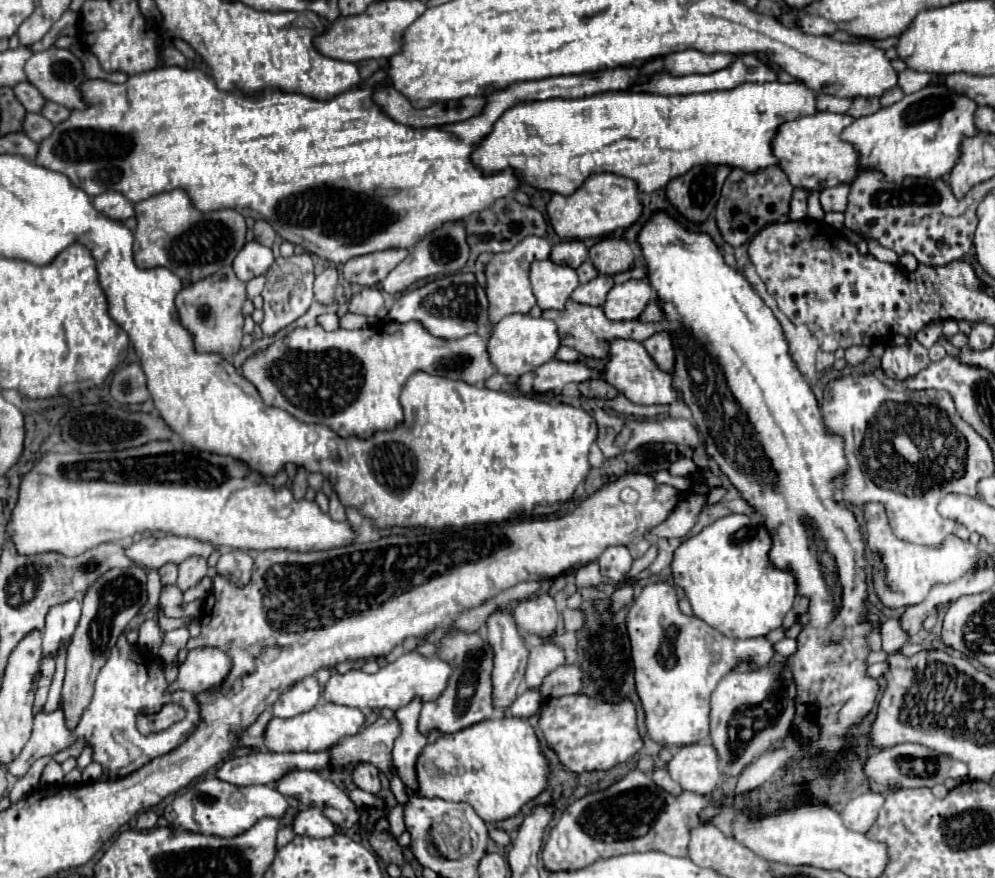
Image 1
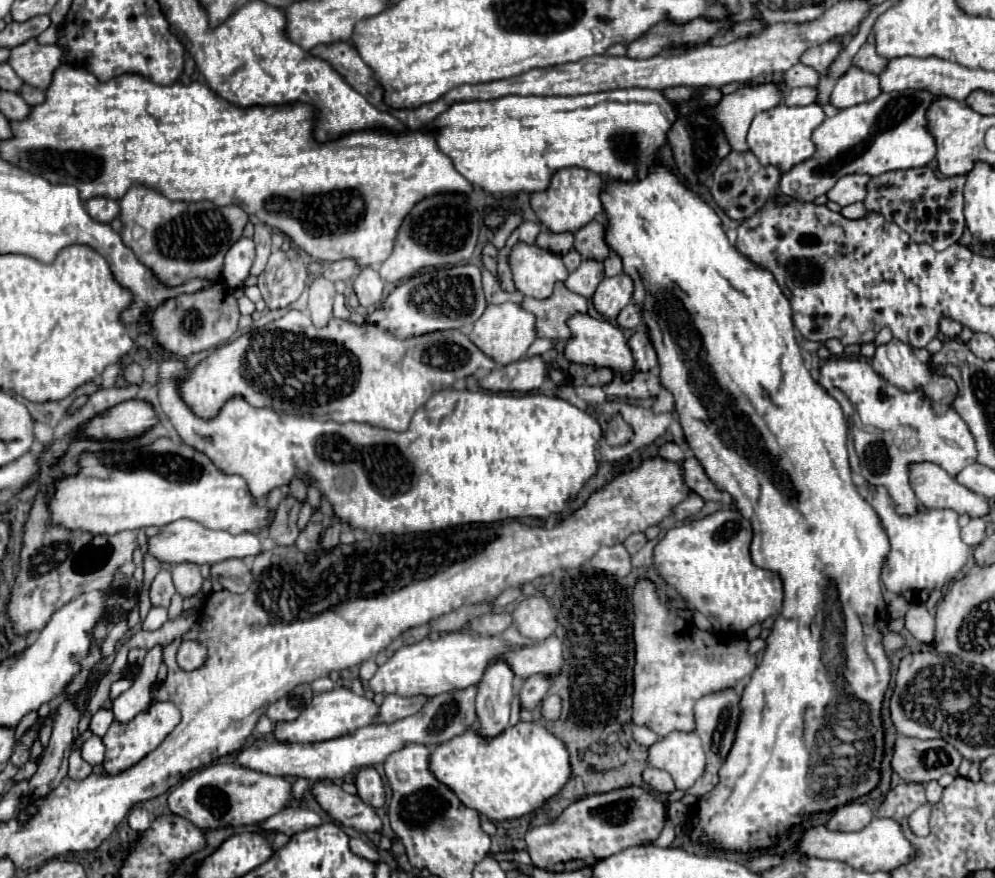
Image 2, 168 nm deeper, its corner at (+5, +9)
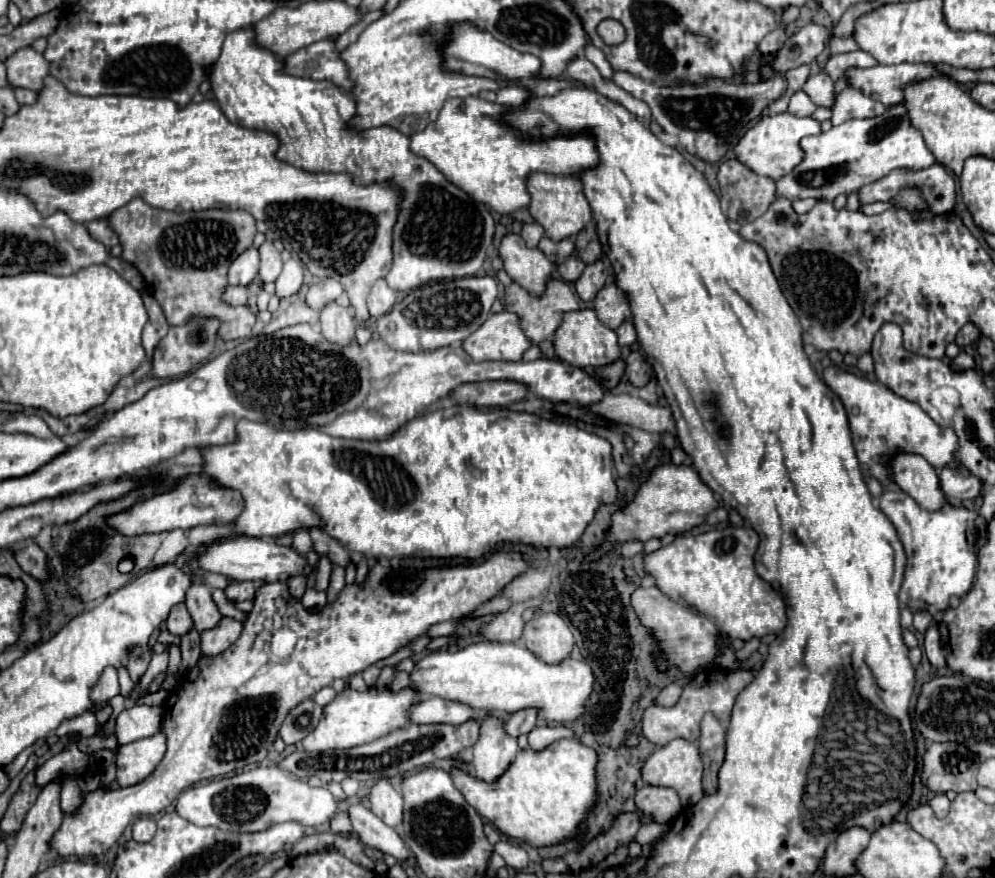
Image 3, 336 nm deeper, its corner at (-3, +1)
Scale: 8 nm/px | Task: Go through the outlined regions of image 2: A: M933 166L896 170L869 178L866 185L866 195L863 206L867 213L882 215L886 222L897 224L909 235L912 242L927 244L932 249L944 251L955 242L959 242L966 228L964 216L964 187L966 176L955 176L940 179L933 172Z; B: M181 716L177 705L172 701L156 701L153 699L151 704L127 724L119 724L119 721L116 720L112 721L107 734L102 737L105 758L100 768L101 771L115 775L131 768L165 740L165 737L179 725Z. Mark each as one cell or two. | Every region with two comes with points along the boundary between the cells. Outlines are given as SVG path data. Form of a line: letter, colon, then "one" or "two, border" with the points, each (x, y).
A: one
B: one

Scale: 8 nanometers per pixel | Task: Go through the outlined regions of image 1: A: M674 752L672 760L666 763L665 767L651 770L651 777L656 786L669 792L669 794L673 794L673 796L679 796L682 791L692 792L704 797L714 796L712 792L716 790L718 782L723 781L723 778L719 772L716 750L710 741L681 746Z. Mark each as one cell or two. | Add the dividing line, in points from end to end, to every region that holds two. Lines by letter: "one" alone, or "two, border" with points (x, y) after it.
A: two, border (665, 767), (664, 769), (667, 773), (683, 790)

